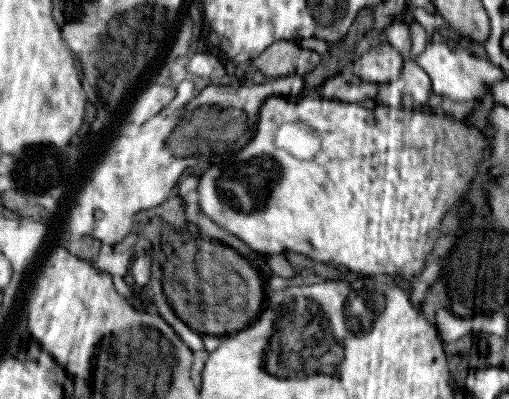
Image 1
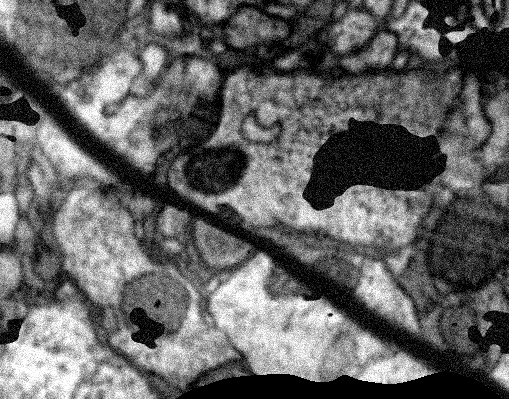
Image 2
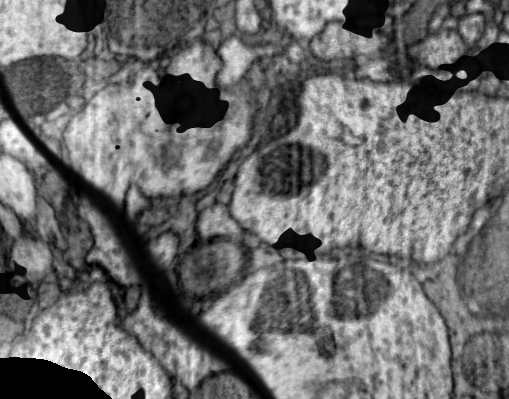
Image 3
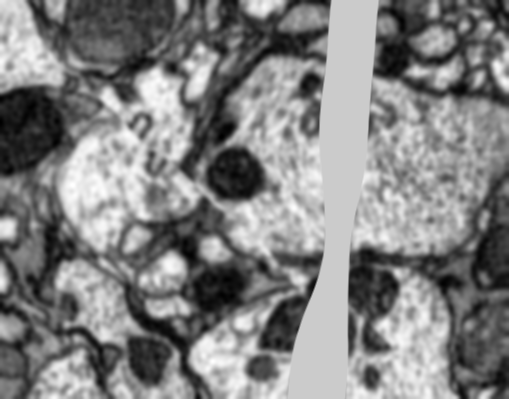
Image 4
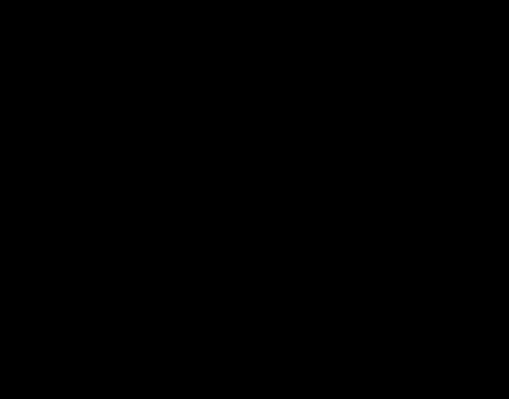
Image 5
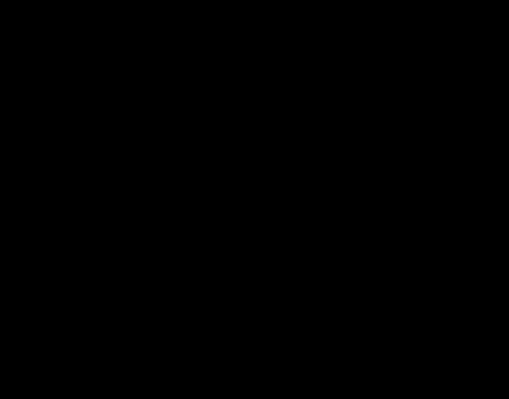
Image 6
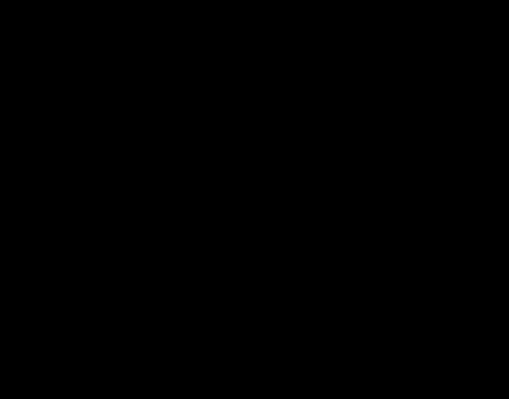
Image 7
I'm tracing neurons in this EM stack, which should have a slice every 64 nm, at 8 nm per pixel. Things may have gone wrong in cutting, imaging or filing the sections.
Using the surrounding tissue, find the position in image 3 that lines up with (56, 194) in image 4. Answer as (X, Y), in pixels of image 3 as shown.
(65, 141)

